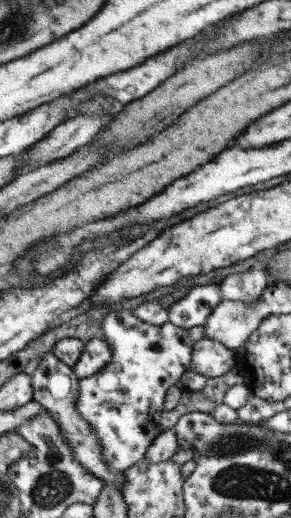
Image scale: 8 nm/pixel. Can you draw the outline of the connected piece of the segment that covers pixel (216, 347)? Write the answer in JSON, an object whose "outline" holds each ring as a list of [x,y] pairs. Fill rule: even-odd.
{"outline":[[[202,337],[192,342],[189,369],[207,378],[214,378],[235,368],[235,358],[235,349]]]}

